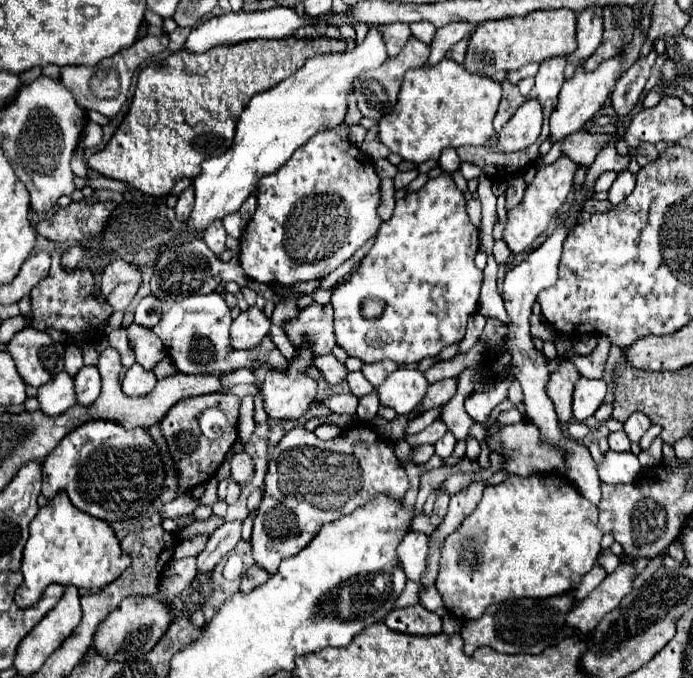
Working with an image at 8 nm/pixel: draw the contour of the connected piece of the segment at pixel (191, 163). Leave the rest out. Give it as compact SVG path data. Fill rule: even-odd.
M288 37L288 39L250 39L250 41L244 41L244 43L232 43L228 47L216 47L212 51L206 51L204 55L192 55L190 51L176 51L172 53L170 57L166 57L162 63L152 63L148 67L142 69L140 77L138 77L138 87L136 87L136 93L134 93L134 99L132 99L132 105L130 105L130 111L126 113L124 121L120 123L120 127L116 129L114 137L110 139L110 143L94 153L90 159L88 159L88 167L98 171L100 175L104 177L110 177L110 179L118 179L118 181L124 181L128 183L130 187L134 187L136 191L144 193L144 195L150 195L150 197L166 197L172 187L180 181L180 179L194 179L196 175L200 175L200 163L204 159L210 159L210 157L216 157L216 155L222 155L224 151L228 151L228 147L232 147L232 139L234 139L234 129L236 129L236 123L238 123L238 117L240 117L240 111L244 109L244 103L248 103L248 99L252 99L252 95L256 95L256 91L264 91L268 87L274 87L276 83L284 81L288 75L296 73L304 61L310 57L310 55L318 55L318 53L328 53L328 51L346 51L346 43L340 41L340 39L328 39L328 37L316 37L316 39L296 39L296 37Z

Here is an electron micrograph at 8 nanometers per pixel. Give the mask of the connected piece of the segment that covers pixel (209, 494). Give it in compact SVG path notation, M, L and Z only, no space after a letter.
M212 477L208 483L206 483L206 491L204 495L200 497L200 505L214 505L218 495L216 495L216 487L218 487L218 479Z

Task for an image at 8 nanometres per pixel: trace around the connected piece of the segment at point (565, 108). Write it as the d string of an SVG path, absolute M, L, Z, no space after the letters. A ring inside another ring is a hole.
M622 57L604 61L594 73L586 73L582 67L576 69L576 75L564 83L560 97L558 97L558 105L554 107L554 111L550 115L550 141L552 143L580 131L584 127L584 123L592 121L596 117L596 113L602 111L610 91L614 89L616 75L620 73L620 69L622 69Z

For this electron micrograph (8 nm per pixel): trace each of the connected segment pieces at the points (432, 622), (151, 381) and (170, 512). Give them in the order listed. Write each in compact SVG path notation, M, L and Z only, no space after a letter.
M420 603L390 611L384 623L392 631L400 631L408 635L436 635L442 631L442 619Z
M134 363L126 371L126 375L124 375L124 379L122 379L120 385L122 385L124 395L128 395L128 397L140 397L140 395L150 393L152 387L156 385L156 381L158 379L156 379L156 375L152 371L146 371L138 363Z
M184 493L184 495L180 495L180 497L176 497L174 501L170 501L170 503L166 503L162 509L160 509L160 517L162 519L176 519L176 517L180 517L180 515L190 515L194 509L198 507L198 499L194 499L194 497L190 497L188 493Z

